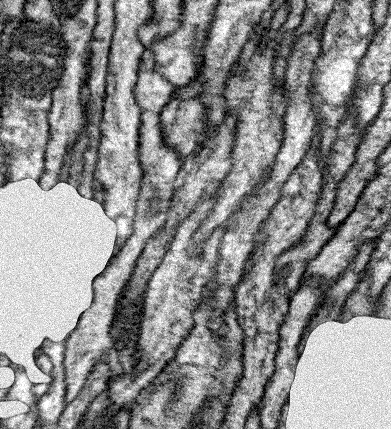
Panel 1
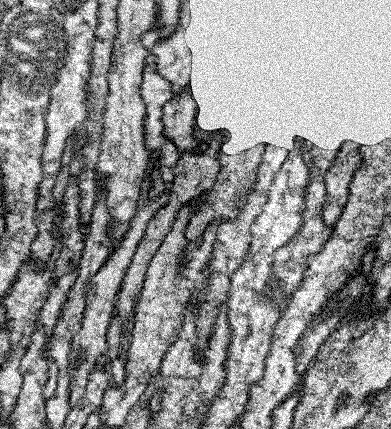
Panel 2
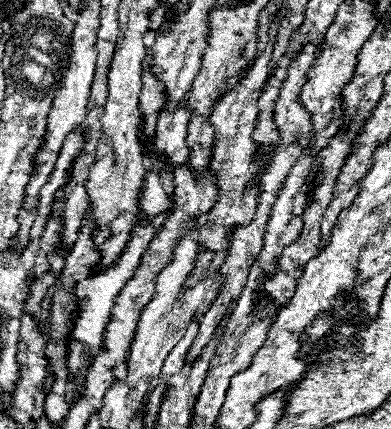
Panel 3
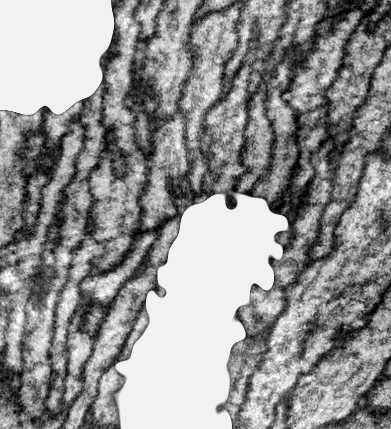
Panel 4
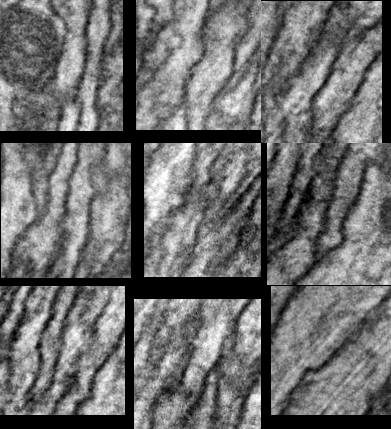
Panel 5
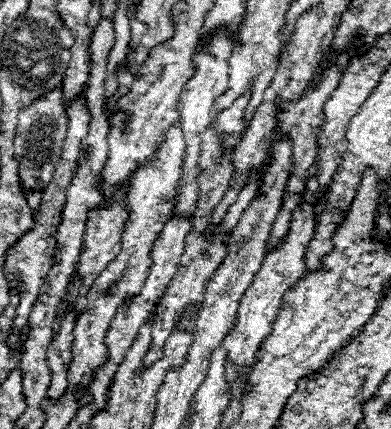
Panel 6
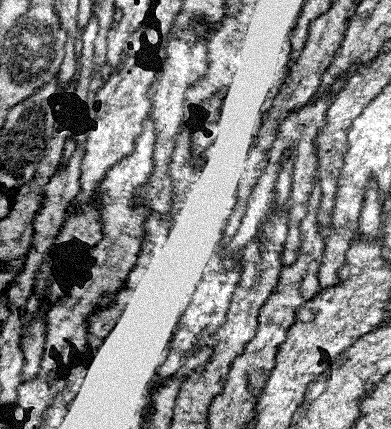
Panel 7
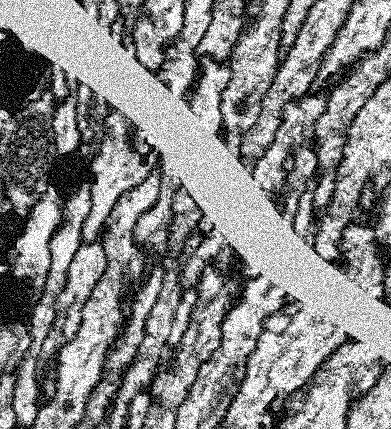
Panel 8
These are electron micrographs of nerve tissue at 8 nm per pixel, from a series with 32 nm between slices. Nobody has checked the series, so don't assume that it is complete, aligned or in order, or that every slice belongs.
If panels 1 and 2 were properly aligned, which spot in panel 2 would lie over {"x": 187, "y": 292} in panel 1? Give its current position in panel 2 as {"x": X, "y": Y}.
{"x": 182, "y": 279}

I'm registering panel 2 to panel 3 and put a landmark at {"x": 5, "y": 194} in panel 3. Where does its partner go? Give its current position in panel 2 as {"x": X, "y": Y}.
{"x": 18, "y": 196}

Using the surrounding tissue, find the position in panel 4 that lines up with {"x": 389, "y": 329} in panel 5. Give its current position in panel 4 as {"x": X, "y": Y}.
{"x": 373, "y": 337}

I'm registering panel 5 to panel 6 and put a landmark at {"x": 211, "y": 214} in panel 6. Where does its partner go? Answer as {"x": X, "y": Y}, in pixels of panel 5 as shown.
{"x": 223, "y": 204}

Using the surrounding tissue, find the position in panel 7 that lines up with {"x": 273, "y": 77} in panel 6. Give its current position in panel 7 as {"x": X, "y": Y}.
{"x": 284, "y": 82}

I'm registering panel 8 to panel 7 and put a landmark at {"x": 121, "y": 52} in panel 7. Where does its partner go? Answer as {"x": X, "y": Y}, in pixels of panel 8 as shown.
{"x": 153, "y": 52}

